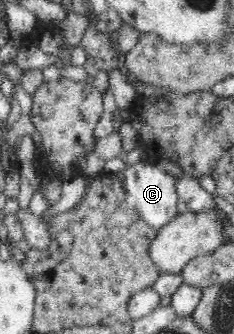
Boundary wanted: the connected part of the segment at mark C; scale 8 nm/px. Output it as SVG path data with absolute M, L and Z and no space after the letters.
M138 162L123 173L130 204L149 227L159 230L178 215L174 180L166 171Z

